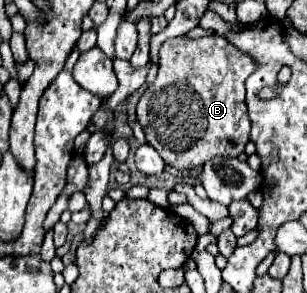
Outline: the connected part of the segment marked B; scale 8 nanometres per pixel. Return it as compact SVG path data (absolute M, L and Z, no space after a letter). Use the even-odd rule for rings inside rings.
M219 34L167 40L159 48L157 80L137 104L137 120L147 144L161 156L171 156L171 166L181 172L203 168L211 156L237 158L249 142L251 122L245 106L245 80L253 70L251 56Z

